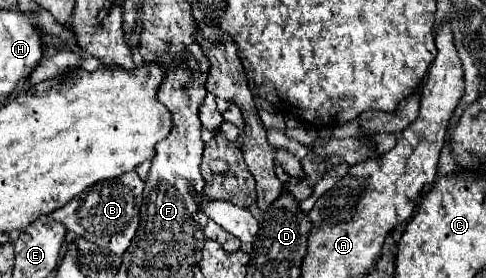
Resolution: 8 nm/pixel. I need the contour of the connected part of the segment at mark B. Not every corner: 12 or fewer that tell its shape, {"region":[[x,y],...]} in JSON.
{"region":[[137,171],[99,181],[51,213],[77,237],[125,253],[137,227]]}

